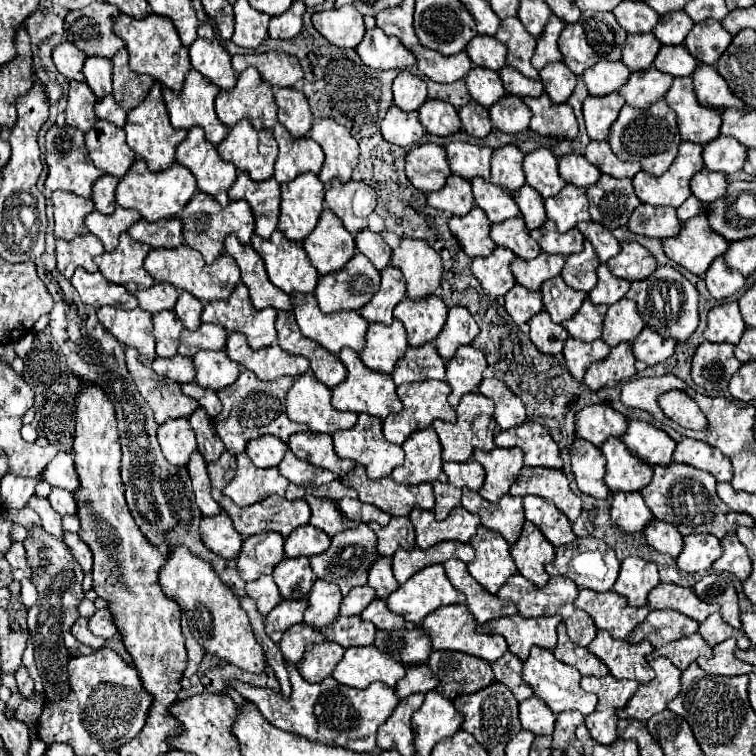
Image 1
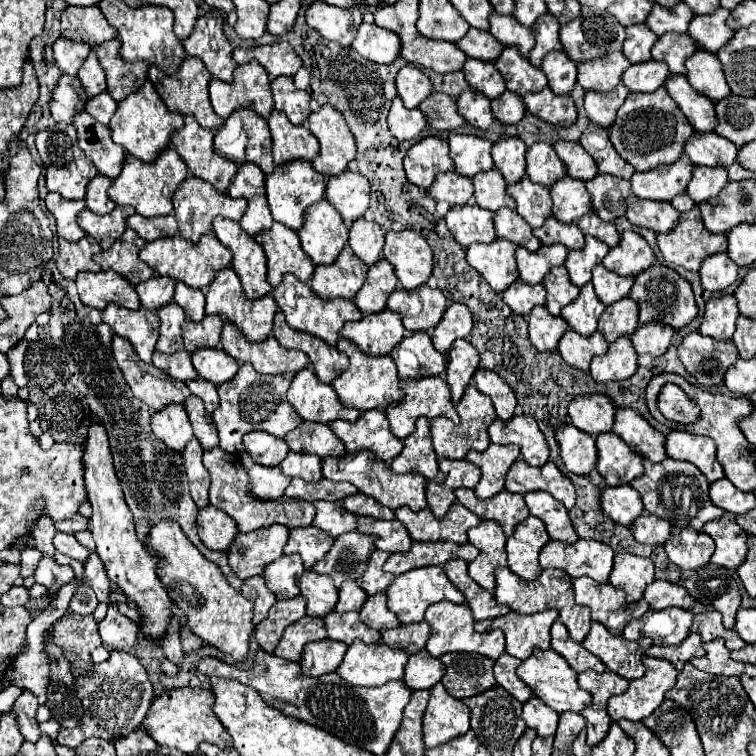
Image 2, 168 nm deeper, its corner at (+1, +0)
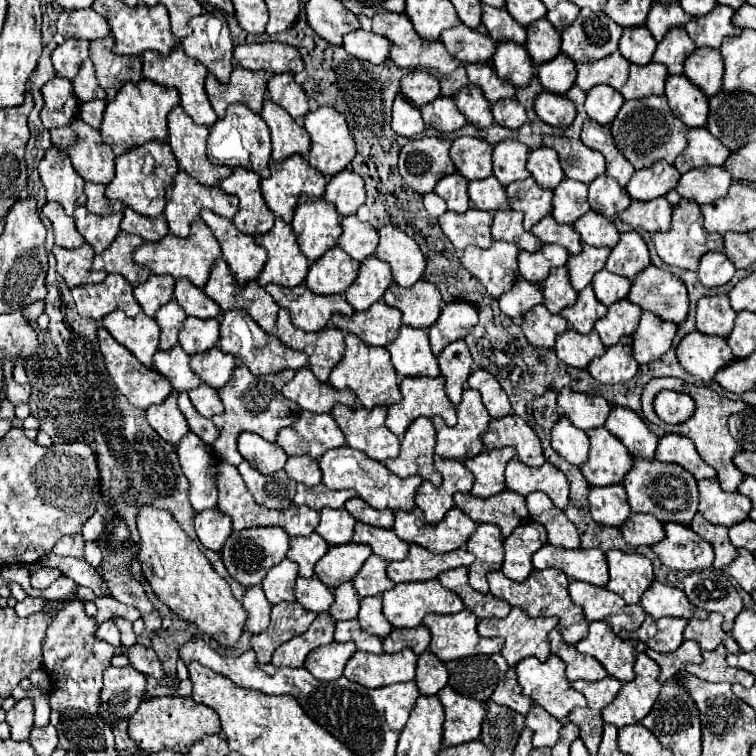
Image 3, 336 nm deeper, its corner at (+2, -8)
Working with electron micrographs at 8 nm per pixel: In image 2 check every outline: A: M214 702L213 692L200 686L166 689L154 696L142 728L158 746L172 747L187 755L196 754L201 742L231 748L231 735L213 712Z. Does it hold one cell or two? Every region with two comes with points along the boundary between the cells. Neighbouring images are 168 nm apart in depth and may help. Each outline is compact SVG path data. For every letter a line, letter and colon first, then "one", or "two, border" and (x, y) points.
A: one

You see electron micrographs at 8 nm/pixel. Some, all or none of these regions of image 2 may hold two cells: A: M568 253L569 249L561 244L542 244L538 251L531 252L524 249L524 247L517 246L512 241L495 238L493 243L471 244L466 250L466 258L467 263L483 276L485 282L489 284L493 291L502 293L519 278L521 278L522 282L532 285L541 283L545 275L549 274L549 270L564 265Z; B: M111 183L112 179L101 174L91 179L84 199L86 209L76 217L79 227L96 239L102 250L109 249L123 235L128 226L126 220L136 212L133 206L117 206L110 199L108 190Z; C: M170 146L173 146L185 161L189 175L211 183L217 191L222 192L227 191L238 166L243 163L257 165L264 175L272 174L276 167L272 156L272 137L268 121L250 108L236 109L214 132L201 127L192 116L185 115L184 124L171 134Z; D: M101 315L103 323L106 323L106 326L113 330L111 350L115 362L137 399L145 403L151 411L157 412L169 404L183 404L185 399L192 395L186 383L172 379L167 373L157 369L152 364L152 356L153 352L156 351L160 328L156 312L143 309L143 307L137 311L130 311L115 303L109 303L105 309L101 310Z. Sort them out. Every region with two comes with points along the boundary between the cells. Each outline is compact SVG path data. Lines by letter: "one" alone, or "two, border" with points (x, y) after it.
A: two, border (518, 246), (514, 254), (519, 277)
B: two, border (118, 206), (115, 206), (109, 212), (100, 214), (86, 208)
C: two, border (214, 132), (212, 148), (218, 154), (238, 165)
D: two, border (113, 334), (119, 334), (123, 337), (142, 360), (151, 364)

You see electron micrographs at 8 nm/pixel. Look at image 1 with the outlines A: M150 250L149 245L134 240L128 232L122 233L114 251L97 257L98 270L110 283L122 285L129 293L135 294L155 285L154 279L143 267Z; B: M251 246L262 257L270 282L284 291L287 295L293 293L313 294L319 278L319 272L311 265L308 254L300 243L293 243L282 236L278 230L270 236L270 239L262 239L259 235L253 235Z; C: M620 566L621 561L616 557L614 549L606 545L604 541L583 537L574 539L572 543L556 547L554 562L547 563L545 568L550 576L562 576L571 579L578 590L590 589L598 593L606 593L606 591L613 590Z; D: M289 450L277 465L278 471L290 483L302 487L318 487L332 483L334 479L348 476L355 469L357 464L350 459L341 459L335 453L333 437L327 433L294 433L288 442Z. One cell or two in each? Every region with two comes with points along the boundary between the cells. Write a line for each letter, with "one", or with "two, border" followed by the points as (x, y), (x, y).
A: one
B: one
C: one
D: two, border (289, 450), (299, 458), (321, 468), (328, 469), (336, 478)

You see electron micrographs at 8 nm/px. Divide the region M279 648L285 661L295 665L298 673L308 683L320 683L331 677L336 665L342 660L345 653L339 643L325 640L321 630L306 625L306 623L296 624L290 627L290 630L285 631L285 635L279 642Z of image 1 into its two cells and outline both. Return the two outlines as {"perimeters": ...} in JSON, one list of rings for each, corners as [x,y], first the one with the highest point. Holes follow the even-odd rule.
{"perimeters":[[[[299,623],[285,631],[285,635],[279,642],[279,648],[285,661],[295,665],[300,663],[309,645],[318,644],[322,641],[325,641],[325,638],[321,630],[306,625],[306,623]]],[[[325,640],[309,645],[300,663],[295,664],[295,667],[308,683],[320,683],[332,676],[344,653],[345,650],[339,643]]]]}

